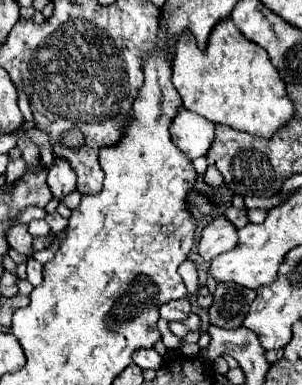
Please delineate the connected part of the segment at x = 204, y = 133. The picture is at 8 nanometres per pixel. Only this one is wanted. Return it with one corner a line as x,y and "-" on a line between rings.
181,109
179,115
171,123
171,139
173,143
193,161
203,157
213,143
215,125
205,121
201,115
195,115
187,109

